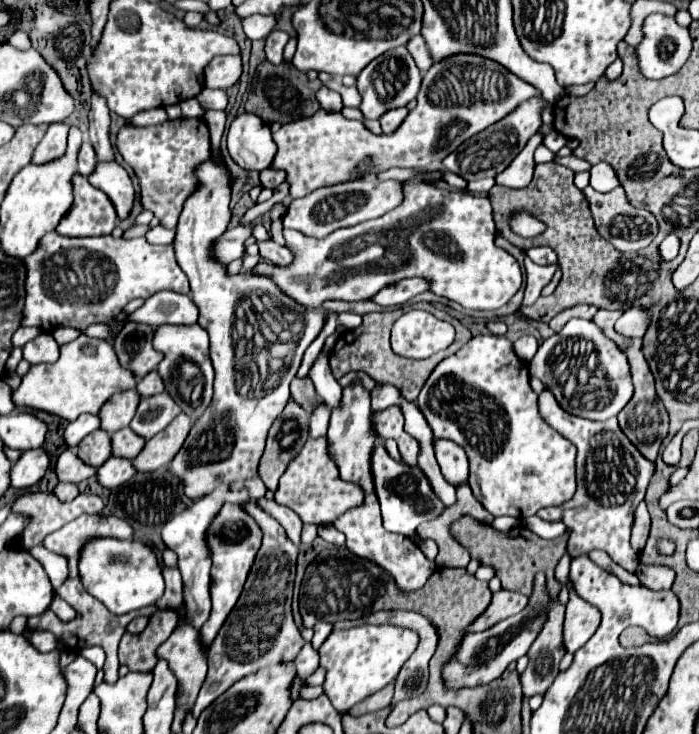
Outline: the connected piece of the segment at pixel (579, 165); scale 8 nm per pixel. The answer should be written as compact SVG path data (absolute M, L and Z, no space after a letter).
M573 154L566 157L556 156L554 159L554 162L560 163L565 167L570 168L575 173L581 172L581 171L589 171L591 169L591 165L586 160L578 158Z

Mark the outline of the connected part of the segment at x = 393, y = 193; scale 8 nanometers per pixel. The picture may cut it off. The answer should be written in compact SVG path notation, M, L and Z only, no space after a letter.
M395 180L343 182L331 188L315 190L311 196L293 200L283 218L283 228L293 228L313 238L325 238L339 228L347 228L347 226L355 226L365 220L379 218L387 214L389 210L393 210L397 204L401 204L401 182L395 182Z

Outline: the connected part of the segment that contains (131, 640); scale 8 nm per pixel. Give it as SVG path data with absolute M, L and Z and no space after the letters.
M157 610L143 632L131 634L125 632L118 647L120 664L128 666L132 672L151 672L157 664L155 648L171 636L177 624L177 612L173 610Z

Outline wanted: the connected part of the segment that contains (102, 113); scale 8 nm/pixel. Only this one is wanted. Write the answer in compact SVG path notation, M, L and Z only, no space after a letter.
M95 90L91 94L91 110L89 110L89 140L99 156L99 160L113 160L113 148L109 142L109 108L107 100L99 96Z

